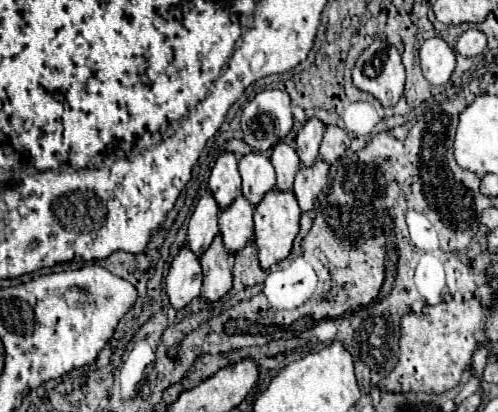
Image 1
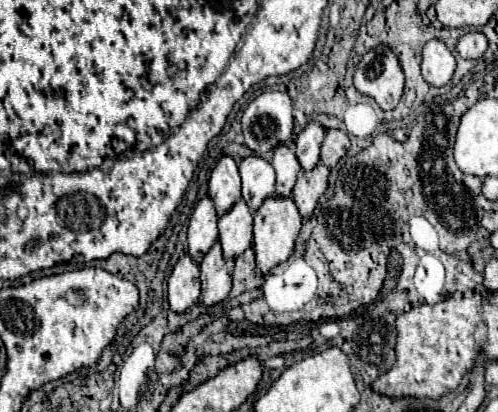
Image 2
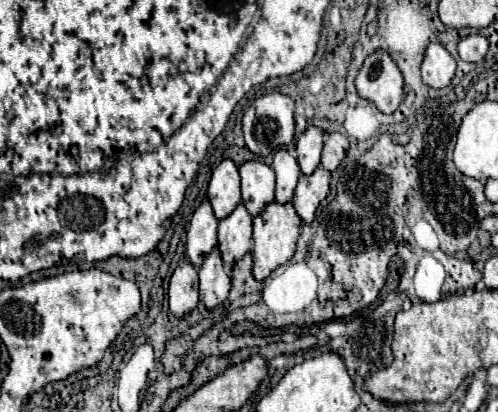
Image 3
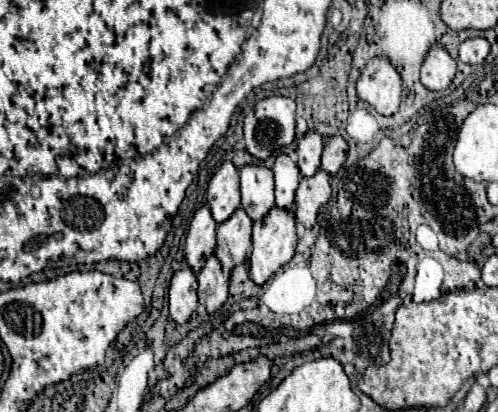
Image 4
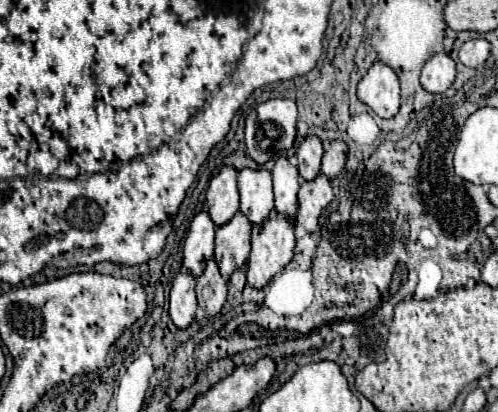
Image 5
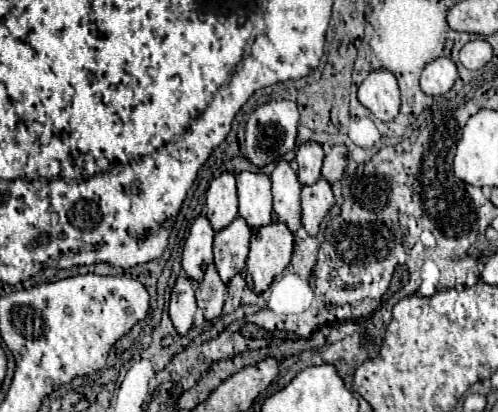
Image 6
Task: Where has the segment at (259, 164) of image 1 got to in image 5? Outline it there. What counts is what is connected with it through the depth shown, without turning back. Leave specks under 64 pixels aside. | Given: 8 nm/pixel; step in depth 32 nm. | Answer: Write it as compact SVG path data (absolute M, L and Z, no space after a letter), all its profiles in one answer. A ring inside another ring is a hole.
M244 168L238 174L240 210L252 224L262 224L274 210L272 172L264 168Z

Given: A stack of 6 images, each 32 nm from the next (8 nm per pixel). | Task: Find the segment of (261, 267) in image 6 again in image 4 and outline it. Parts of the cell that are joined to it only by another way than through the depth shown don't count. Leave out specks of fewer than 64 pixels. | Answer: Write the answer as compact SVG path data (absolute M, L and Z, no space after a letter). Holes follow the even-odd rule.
M272 206L268 214L260 220L254 222L254 232L252 232L252 244L254 250L250 254L250 278L256 284L264 284L280 266L288 264L296 252L296 216L290 208L278 208Z

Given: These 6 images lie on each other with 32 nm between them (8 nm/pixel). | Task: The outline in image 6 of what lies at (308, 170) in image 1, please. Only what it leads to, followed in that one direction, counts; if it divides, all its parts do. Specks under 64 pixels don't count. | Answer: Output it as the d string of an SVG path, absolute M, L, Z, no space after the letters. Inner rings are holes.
M318 178L310 186L302 186L302 226L310 236L316 236L322 218L334 204L334 194L328 180Z

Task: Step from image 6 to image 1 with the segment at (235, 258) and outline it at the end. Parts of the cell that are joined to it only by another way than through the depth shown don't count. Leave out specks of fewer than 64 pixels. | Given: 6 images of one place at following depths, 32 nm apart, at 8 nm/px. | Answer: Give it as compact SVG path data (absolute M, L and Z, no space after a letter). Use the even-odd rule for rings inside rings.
M238 194L236 200L220 212L220 234L228 252L238 252L252 240L254 236L252 212L254 206L244 194Z

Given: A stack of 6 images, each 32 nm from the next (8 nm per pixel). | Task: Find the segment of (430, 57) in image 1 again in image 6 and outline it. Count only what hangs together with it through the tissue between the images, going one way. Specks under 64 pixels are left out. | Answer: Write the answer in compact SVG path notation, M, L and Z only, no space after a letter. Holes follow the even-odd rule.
M440 56L424 66L420 86L426 94L440 96L440 94L446 94L454 86L456 78L458 78L456 64L450 58Z

